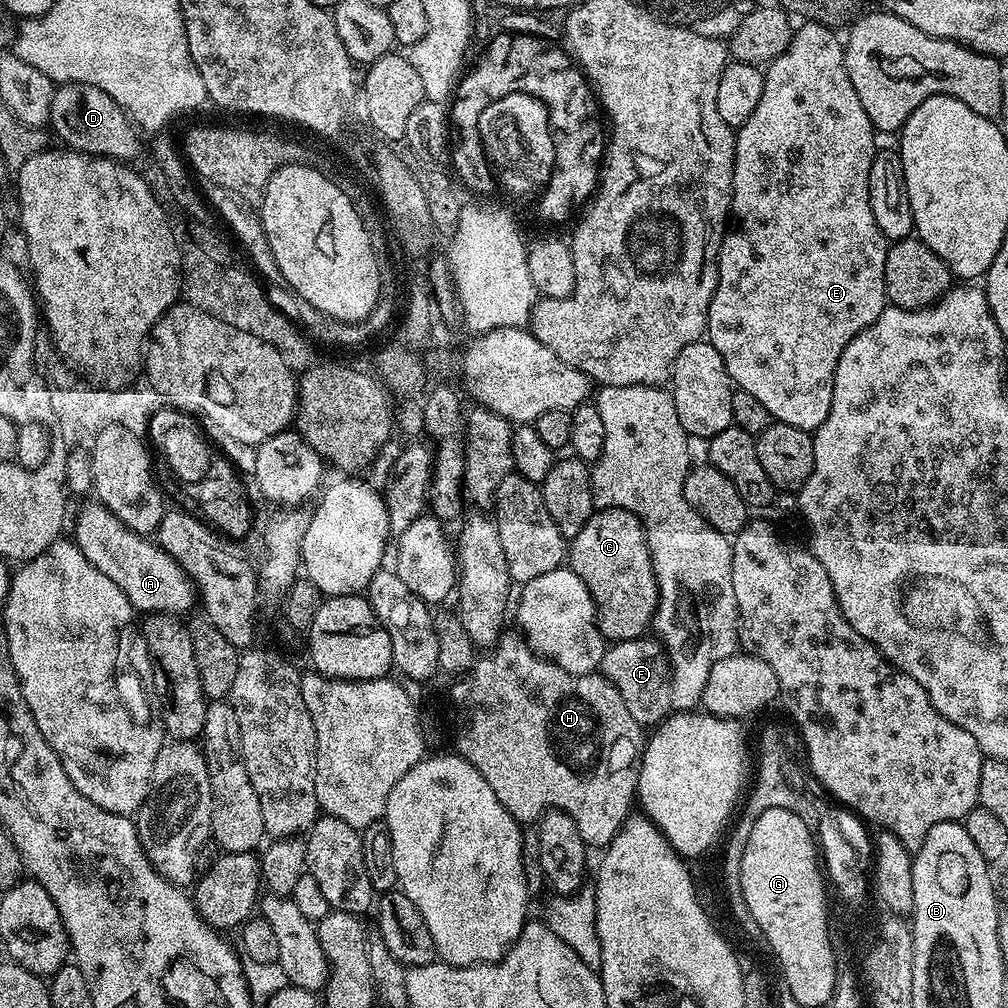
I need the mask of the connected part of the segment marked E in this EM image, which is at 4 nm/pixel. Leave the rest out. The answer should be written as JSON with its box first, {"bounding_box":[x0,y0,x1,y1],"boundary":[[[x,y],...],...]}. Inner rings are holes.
{"bounding_box":[706,22,890,433],"boundary":[[[804,22],[800,25],[793,31],[792,41],[783,54],[767,65],[762,98],[758,106],[754,106],[754,114],[750,114],[750,118],[746,118],[744,125],[735,133],[732,211],[716,263],[718,286],[710,302],[706,339],[714,346],[714,350],[718,350],[718,354],[722,354],[722,362],[726,362],[726,370],[733,385],[739,391],[758,398],[758,402],[770,410],[773,421],[815,433],[822,422],[826,422],[826,414],[830,414],[834,398],[834,370],[838,366],[838,358],[842,358],[842,350],[846,350],[850,338],[873,324],[886,307],[884,271],[890,244],[884,239],[882,230],[878,230],[878,222],[874,222],[874,210],[870,210],[870,166],[878,151],[878,133],[872,127],[866,110],[862,110],[862,101],[850,83],[850,74],[846,74],[841,37],[836,37],[836,32],[825,24]]]}

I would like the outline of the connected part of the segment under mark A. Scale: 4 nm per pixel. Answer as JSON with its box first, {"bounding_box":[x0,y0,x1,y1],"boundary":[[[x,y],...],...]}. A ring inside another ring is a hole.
{"bounding_box":[74,502,198,616],"boundary":[[[91,502],[76,516],[76,536],[74,535],[74,542],[82,550],[82,554],[86,554],[86,558],[91,562],[95,568],[102,570],[102,574],[106,574],[106,578],[110,578],[110,582],[114,582],[118,586],[118,590],[122,590],[122,594],[126,594],[126,598],[132,603],[133,609],[140,614],[151,614],[153,612],[166,612],[169,616],[180,616],[188,612],[192,607],[197,607],[198,593],[196,585],[192,583],[191,578],[186,574],[186,570],[182,570],[182,566],[178,566],[178,562],[170,554],[166,554],[166,550],[162,550],[160,545],[153,542],[147,535],[135,532],[126,527],[120,519],[112,512],[108,511],[103,504],[99,502]]]}

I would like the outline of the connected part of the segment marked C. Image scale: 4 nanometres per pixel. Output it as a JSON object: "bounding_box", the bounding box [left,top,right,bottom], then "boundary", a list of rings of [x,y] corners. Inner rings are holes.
{"bounding_box":[566,508,660,642],"boundary":[[[601,508],[593,511],[592,516],[586,522],[586,526],[582,526],[582,530],[576,536],[571,537],[570,547],[566,552],[567,563],[588,583],[588,588],[592,591],[592,596],[596,600],[598,609],[598,619],[600,622],[600,630],[604,634],[605,641],[615,642],[618,640],[639,640],[645,635],[647,628],[651,629],[654,624],[654,617],[658,611],[660,602],[660,588],[656,584],[656,571],[652,565],[652,550],[648,535],[644,533],[644,524],[630,510],[625,508]]]}

